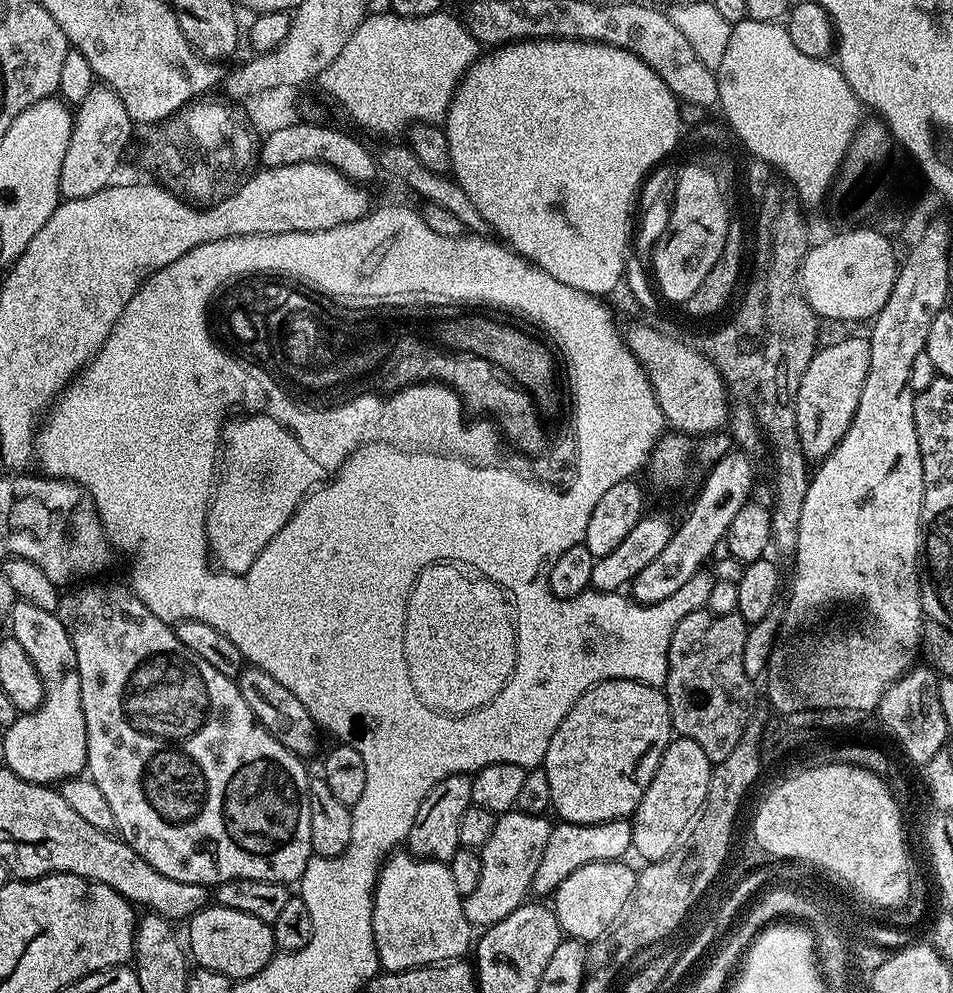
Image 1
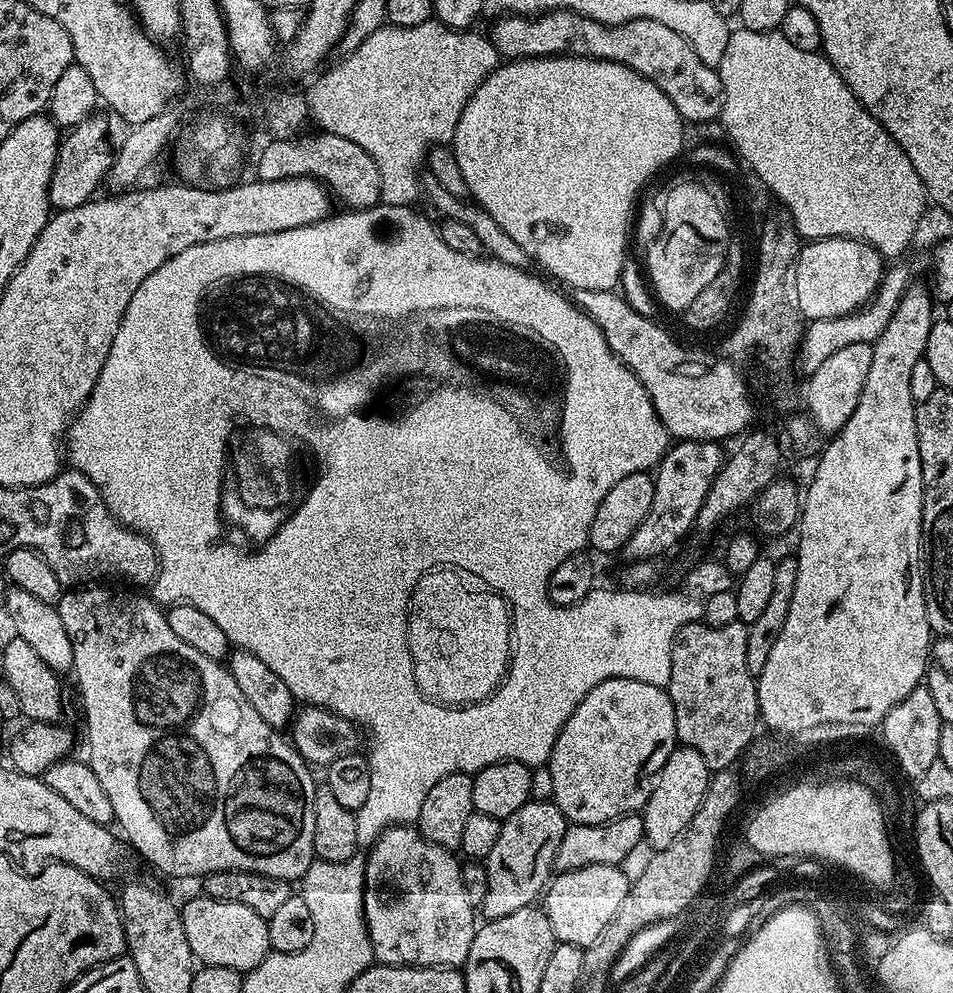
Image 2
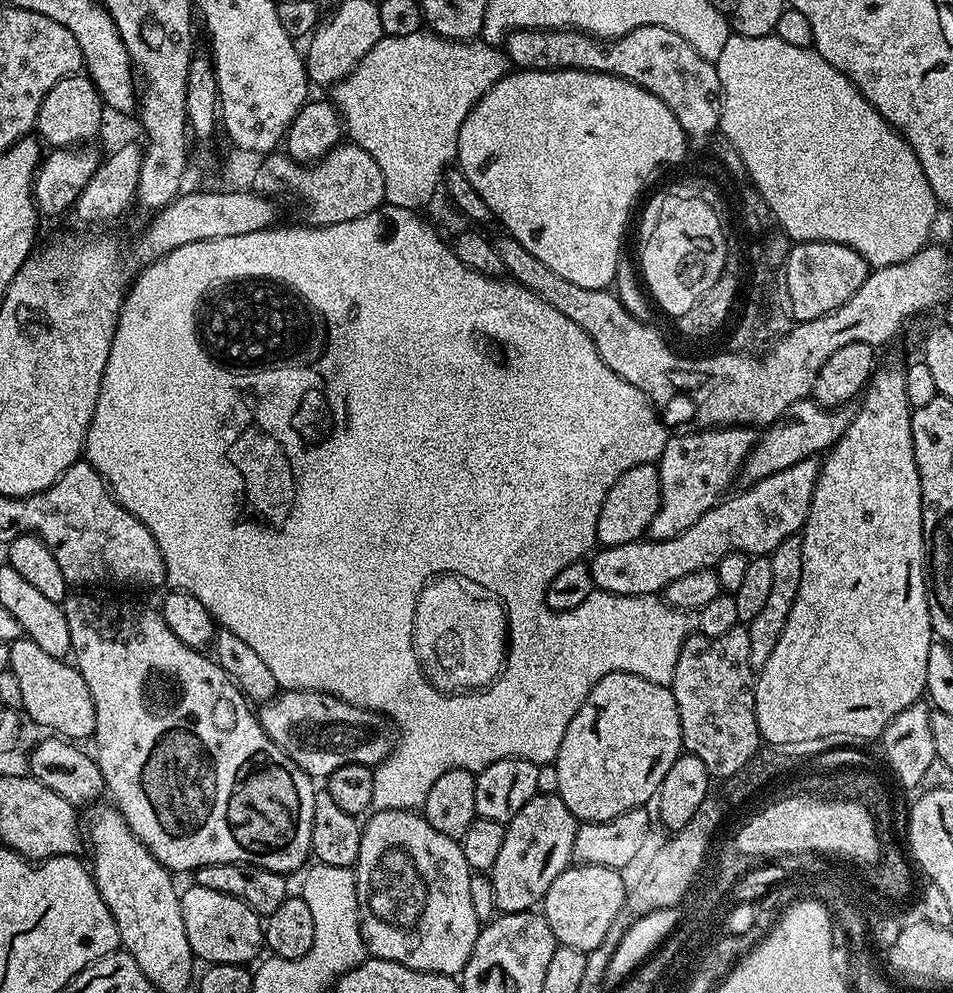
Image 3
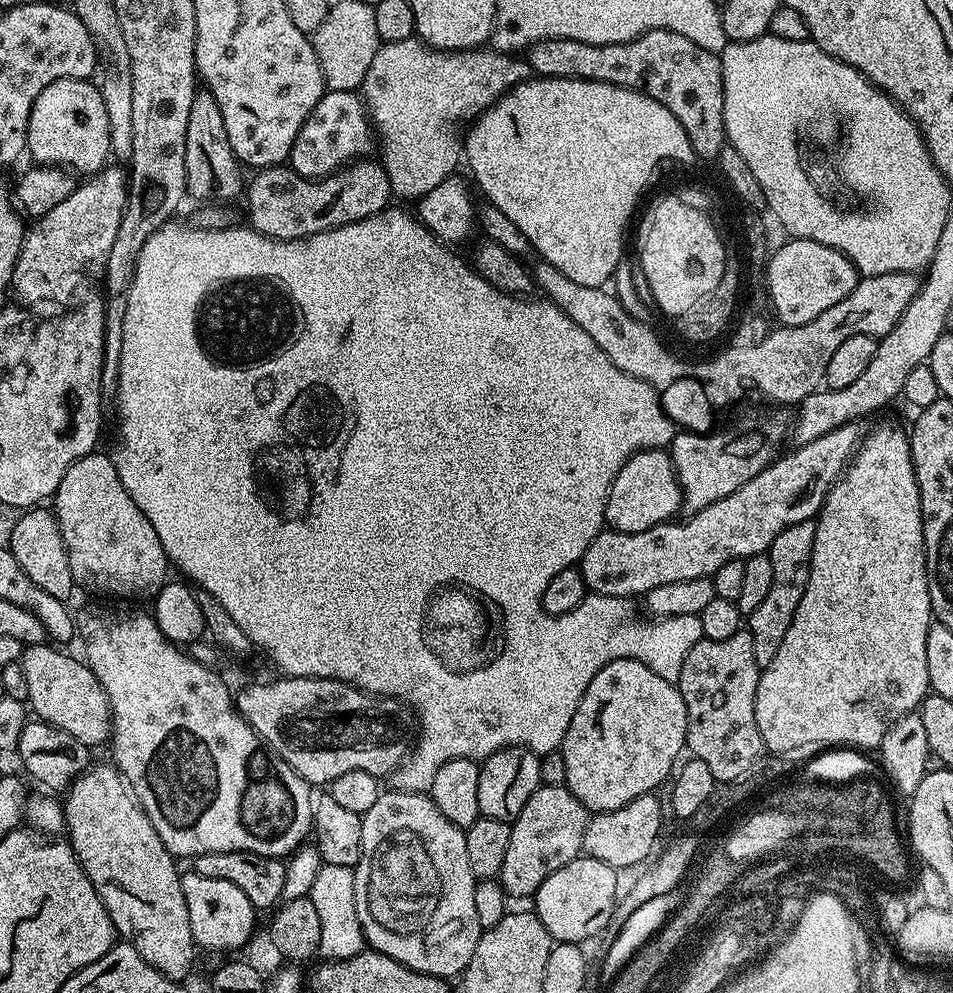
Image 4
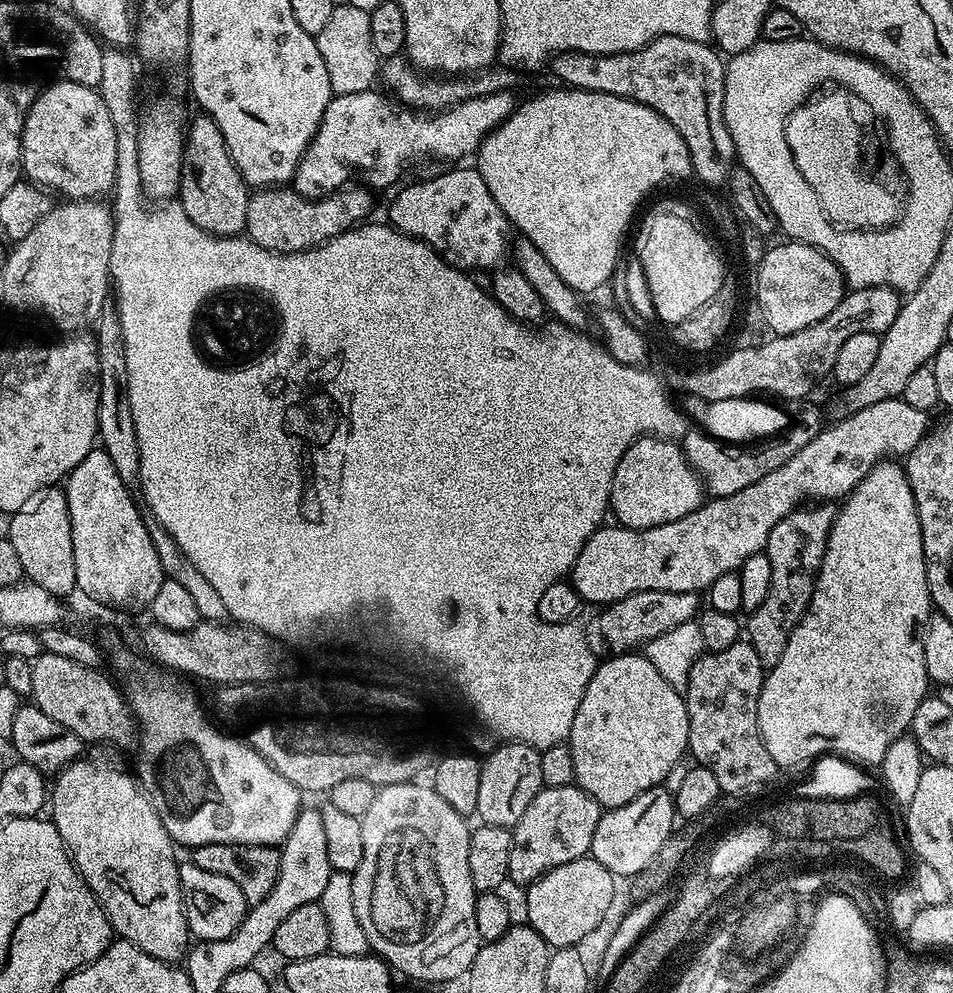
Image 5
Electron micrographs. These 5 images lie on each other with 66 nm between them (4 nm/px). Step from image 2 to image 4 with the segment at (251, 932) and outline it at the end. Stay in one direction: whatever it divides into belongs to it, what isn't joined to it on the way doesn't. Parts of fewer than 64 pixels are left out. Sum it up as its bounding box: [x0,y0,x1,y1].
[180,870,258,954]

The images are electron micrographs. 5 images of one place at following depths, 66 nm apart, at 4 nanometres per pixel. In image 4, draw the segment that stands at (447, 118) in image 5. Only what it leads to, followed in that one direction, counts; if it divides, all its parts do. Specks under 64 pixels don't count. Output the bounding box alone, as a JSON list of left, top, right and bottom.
[287,91,374,180]

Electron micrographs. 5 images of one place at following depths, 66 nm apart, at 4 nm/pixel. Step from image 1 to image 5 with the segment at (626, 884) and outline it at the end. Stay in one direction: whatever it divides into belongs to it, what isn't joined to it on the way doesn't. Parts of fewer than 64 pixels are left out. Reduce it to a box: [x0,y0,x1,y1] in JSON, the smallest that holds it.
[526,858,616,949]

